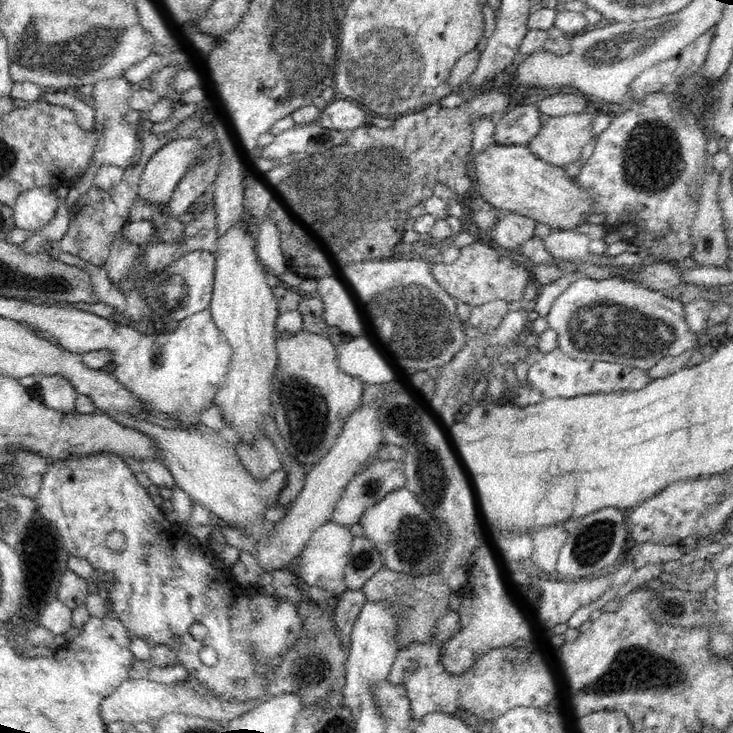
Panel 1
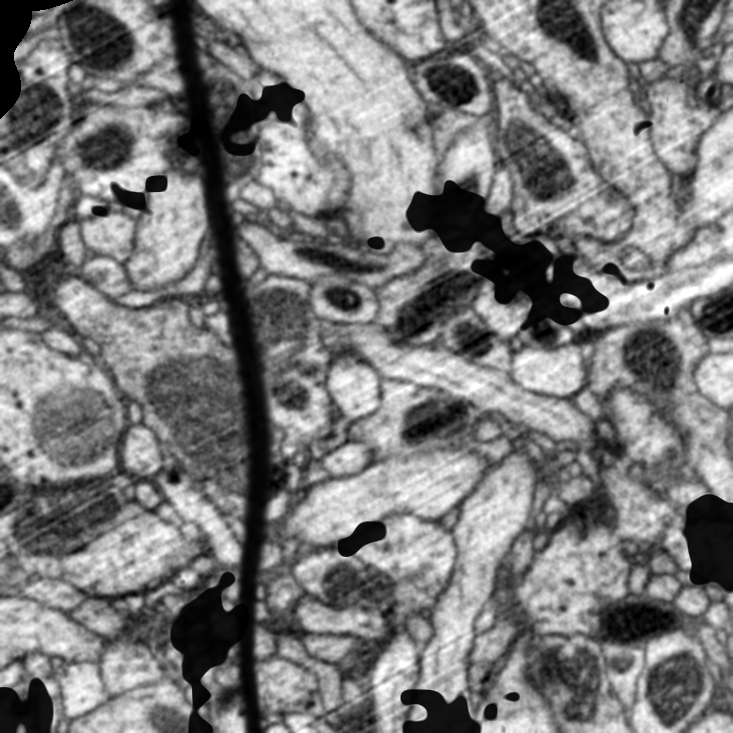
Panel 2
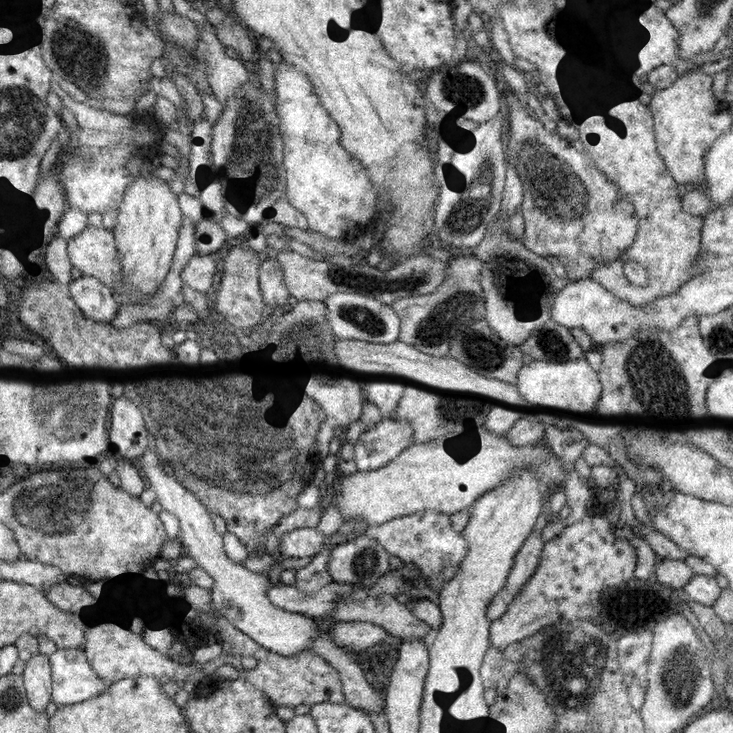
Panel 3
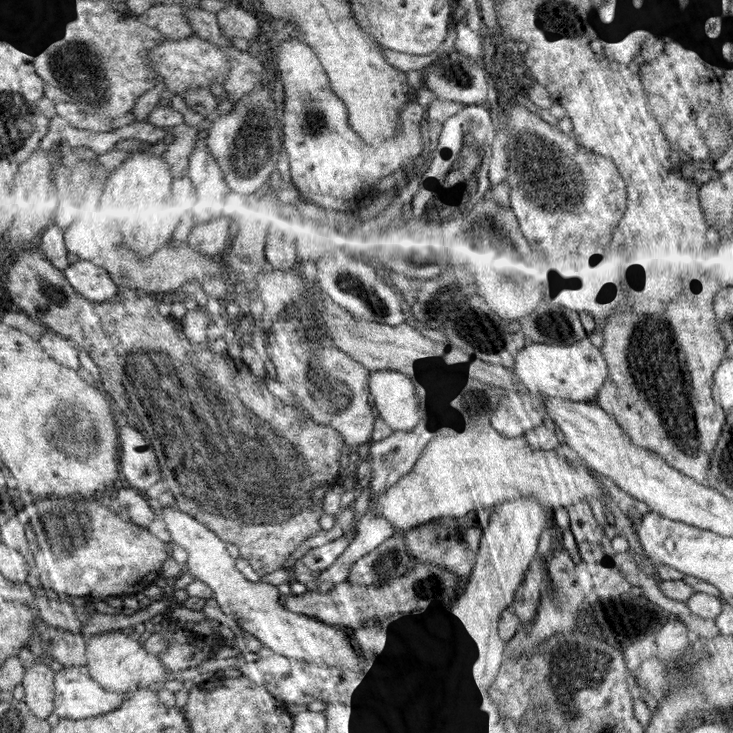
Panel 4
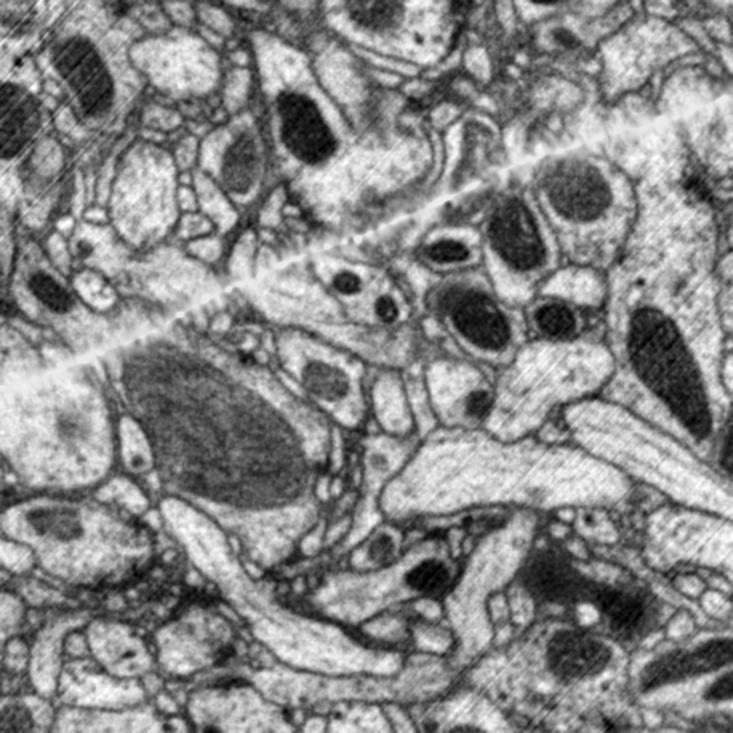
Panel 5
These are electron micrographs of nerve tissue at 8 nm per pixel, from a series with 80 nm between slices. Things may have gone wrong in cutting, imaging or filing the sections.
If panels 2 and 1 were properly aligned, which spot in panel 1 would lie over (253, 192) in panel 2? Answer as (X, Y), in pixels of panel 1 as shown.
(548, 340)

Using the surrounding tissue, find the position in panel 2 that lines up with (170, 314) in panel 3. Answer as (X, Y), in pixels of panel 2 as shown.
(201, 287)

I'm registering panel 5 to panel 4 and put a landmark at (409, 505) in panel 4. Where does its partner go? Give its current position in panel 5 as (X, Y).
(397, 502)

